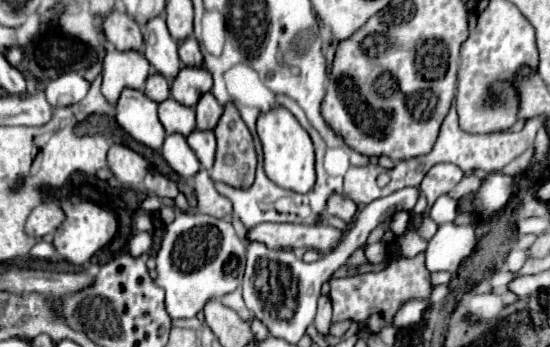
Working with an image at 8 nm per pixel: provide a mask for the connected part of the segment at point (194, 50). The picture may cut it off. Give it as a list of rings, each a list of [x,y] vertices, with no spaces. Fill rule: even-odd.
[[[188,36],[186,40],[180,42],[180,60],[186,66],[202,66],[202,52],[198,46],[198,40],[194,36]]]

